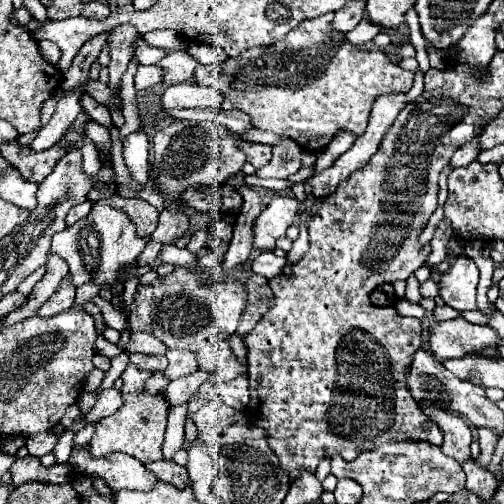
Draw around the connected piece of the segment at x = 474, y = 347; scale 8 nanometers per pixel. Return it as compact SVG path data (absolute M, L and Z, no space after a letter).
M464 318L438 322L430 332L430 350L438 360L462 358L484 352L486 348L498 350L500 344L500 336L490 326L478 326Z

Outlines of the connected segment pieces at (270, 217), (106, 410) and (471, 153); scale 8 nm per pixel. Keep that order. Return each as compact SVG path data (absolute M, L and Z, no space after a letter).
M276 196L256 218L252 226L252 248L258 252L272 252L276 240L282 238L288 226L294 222L294 216L300 212L300 202L296 198Z
M108 388L108 390L104 390L104 392L98 396L98 400L96 400L92 412L88 412L88 414L76 418L74 424L72 424L70 428L66 428L66 430L68 430L68 432L78 432L78 430L82 430L82 428L88 426L88 424L98 422L100 418L106 418L106 416L114 414L120 406L122 406L120 390L116 390L116 388Z
M472 140L472 144L464 144L464 148L458 148L456 154L452 156L448 166L468 166L470 162L474 162L478 156L476 152L476 140Z

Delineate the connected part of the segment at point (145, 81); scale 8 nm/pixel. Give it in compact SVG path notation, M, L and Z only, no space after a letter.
M158 64L138 66L138 72L136 72L136 90L150 88L150 86L162 82L162 80L164 80L164 70Z

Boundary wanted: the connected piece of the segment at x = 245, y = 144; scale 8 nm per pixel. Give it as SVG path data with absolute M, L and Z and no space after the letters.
M238 140L236 146L246 154L246 160L250 164L254 164L256 168L268 164L270 154L272 154L272 146L268 146L268 144L256 144L256 142L248 142L248 140Z

